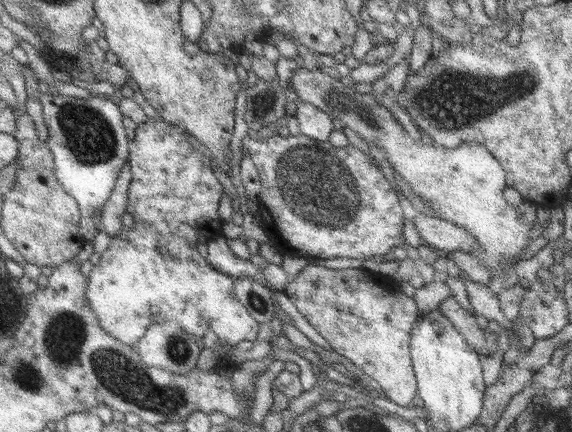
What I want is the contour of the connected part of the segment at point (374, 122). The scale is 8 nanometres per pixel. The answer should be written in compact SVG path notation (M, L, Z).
M298 67L287 83L291 83L298 102L313 105L331 118L339 119L367 144L381 148L395 174L402 176L423 204L433 209L433 216L458 225L478 242L478 249L471 255L479 258L491 277L512 275L515 271L513 265L521 260L514 258L523 252L525 254L531 242L531 229L536 227L537 206L523 200L517 207L511 207L505 201L505 173L487 149L475 143L459 145L459 149L417 144L385 107L369 101L367 111L361 111L363 103L360 100L353 102L353 99L359 98L353 87L344 85L321 69Z

